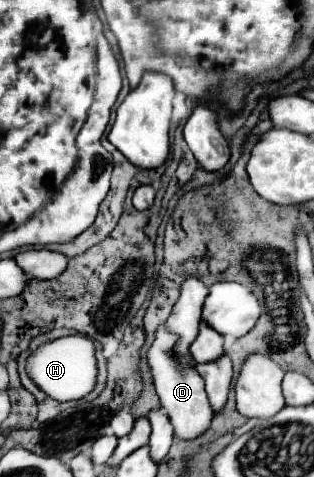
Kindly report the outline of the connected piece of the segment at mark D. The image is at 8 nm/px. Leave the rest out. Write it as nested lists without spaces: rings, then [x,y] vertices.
[[[165,325],[157,327],[155,341],[147,351],[147,365],[151,369],[151,377],[153,377],[157,395],[161,399],[161,407],[163,407],[165,415],[171,419],[171,425],[175,427],[175,435],[181,439],[195,439],[209,427],[209,423],[213,419],[213,409],[209,405],[205,385],[203,385],[197,369],[191,365],[183,365],[177,359],[177,355],[173,353],[177,339],[179,337],[175,333],[171,333]]]

